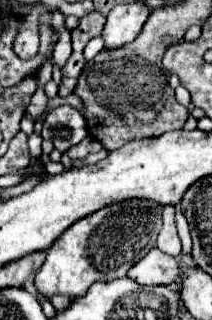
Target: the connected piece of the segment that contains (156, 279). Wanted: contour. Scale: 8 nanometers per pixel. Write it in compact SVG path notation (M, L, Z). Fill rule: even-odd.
M152 248L134 268L130 268L128 278L142 286L168 286L178 278L180 270L172 256Z

